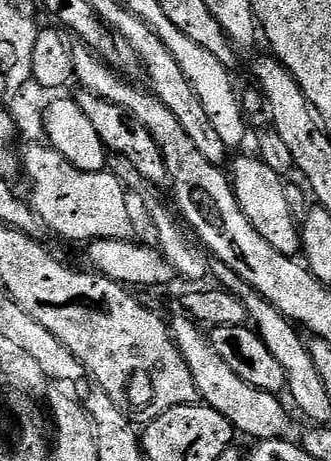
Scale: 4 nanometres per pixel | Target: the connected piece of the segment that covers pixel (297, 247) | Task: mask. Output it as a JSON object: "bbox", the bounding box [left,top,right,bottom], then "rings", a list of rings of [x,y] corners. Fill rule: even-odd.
{"bbox":[230,157,302,256],"rings":[[[261,157],[240,158],[230,169],[232,189],[236,191],[236,199],[250,224],[278,252],[289,256],[301,253],[302,241],[298,229],[298,218],[292,215],[292,202],[288,199],[288,190],[284,187],[285,179],[273,168],[268,168]]]}

